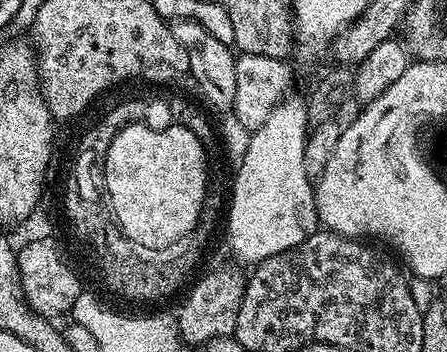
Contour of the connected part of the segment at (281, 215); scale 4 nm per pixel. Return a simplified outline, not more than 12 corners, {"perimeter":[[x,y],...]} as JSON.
{"perimeter":[[308,107],[252,130],[231,247],[265,261],[318,232]]}

